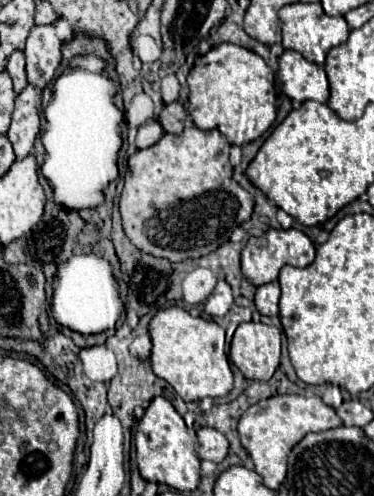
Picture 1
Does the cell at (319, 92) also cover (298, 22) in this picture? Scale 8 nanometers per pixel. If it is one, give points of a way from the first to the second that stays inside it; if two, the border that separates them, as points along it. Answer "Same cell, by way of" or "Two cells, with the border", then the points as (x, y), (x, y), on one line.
Two cells, with the border (285, 49), (295, 50), (295, 52), (299, 52), (299, 54), (302, 54), (308, 61), (311, 61), (312, 63), (324, 67)

